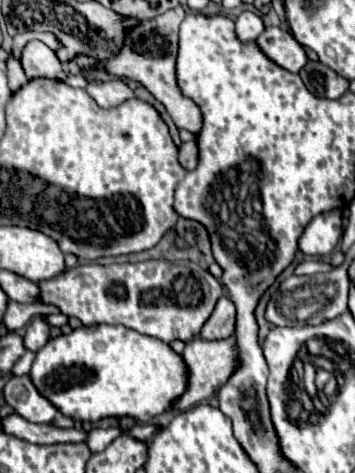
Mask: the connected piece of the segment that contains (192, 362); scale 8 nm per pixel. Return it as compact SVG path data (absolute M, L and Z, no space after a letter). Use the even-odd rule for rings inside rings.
M229 336L225 340L205 340L205 338L195 338L191 342L187 342L185 350L183 350L183 358L187 362L189 368L189 384L185 394L175 402L173 408L179 410L189 410L191 406L209 400L211 396L215 396L217 388L221 388L221 384L225 384L225 380L229 380L229 376L237 370L237 360L239 360L239 352L237 352L237 342L235 336Z

